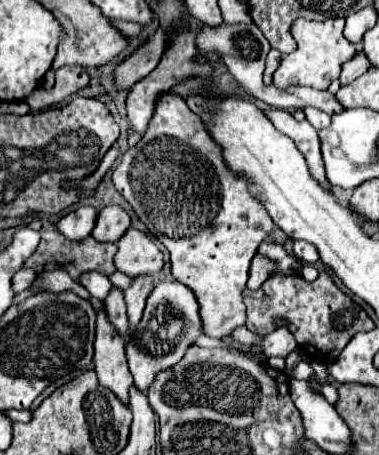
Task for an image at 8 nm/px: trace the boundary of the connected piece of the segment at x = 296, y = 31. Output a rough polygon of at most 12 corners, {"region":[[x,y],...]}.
{"region":[[298,19],[274,85],[328,89],[358,51],[344,19]]}

